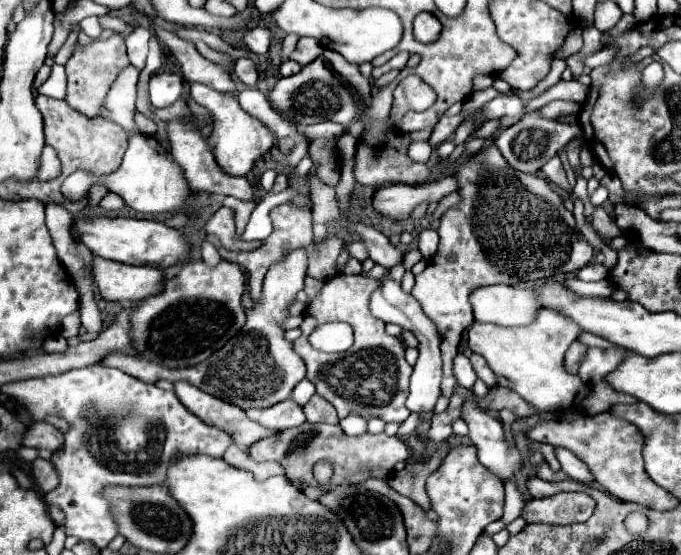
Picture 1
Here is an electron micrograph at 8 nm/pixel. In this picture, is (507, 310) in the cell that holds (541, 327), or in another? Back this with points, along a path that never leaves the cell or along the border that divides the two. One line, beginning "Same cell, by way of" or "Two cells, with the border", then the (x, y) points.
Two cells, with the border (475, 321), (483, 323), (492, 323), (497, 324), (498, 326), (505, 327), (525, 326), (531, 324), (535, 320), (536, 314), (541, 310), (541, 308)

